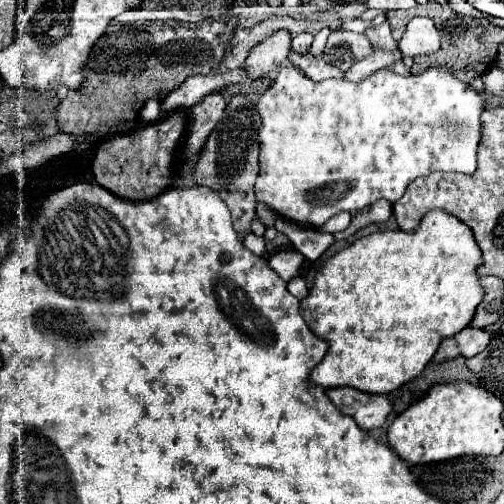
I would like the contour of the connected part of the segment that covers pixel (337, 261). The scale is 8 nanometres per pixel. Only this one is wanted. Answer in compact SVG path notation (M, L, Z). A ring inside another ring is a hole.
M431 210L423 216L421 224L417 230L413 232L403 232L403 230L391 230L391 232L377 232L377 234L369 234L359 238L355 244L347 246L345 250L337 252L335 256L331 256L323 268L317 272L315 276L315 286L311 288L309 296L301 302L301 314L307 322L307 326L311 328L311 332L315 332L319 338L329 342L329 352L325 354L325 358L315 366L315 370L311 372L311 382L319 384L323 388L339 388L339 386L351 386L351 388L361 388L361 392L369 392L369 394L387 394L397 390L401 384L409 382L411 378L415 378L435 356L439 344L443 338L455 336L459 330L467 328L473 320L473 312L477 310L477 306L481 304L485 292L479 284L479 276L477 276L477 268L483 264L483 256L481 256L481 248L477 246L473 232L467 224L463 224L459 218L443 212L443 210Z

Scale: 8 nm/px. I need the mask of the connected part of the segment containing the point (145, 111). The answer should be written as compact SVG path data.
M147 100L145 106L141 108L141 118L145 122L155 122L157 114L159 114L159 102L157 100Z

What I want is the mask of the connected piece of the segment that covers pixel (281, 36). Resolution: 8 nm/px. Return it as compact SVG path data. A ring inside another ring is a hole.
M279 30L251 50L251 54L245 60L245 72L249 74L251 80L261 80L281 66L289 50L291 34L287 30Z

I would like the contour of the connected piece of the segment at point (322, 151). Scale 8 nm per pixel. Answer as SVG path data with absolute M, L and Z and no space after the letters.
M285 66L279 70L279 74L277 74L275 82L269 86L269 90L257 100L255 108L261 116L261 128L259 128L259 168L261 168L261 172L255 182L257 202L267 204L271 210L275 210L283 218L287 218L299 226L323 226L331 216L335 216L339 212L357 214L381 198L389 200L393 204L403 196L405 188L415 178L427 176L435 170L473 174L477 168L477 146L481 140L481 112L487 108L487 98L483 94L477 94L463 80L459 80L449 66L431 66L425 72L415 74L415 76L397 76L391 70L379 70L359 82L349 82L345 78L313 82L295 66Z

